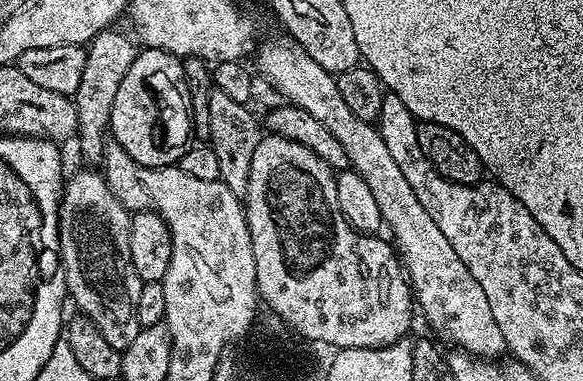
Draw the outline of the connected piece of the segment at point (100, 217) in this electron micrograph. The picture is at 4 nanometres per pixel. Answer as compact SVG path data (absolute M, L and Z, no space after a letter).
M84 168L72 179L66 182L66 202L72 205L72 214L76 217L76 227L72 230L72 239L65 241L62 246L62 273L67 285L93 286L96 289L96 314L94 321L96 327L106 336L106 344L110 348L123 352L130 344L134 344L134 336L138 336L141 330L138 320L138 308L136 307L136 296L133 287L128 285L140 282L138 272L134 272L130 260L130 224L132 214L114 196L114 192L108 186L108 179L103 173L95 174L95 169Z

